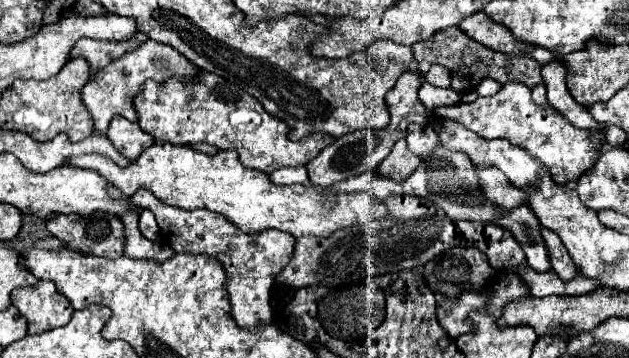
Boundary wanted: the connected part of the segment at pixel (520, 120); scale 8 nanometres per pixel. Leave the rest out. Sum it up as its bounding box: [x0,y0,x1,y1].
[435,82,605,184]

